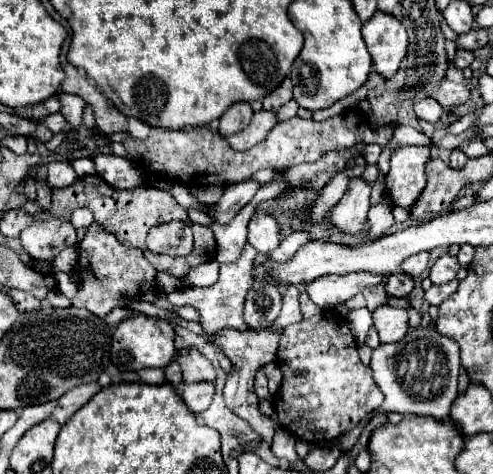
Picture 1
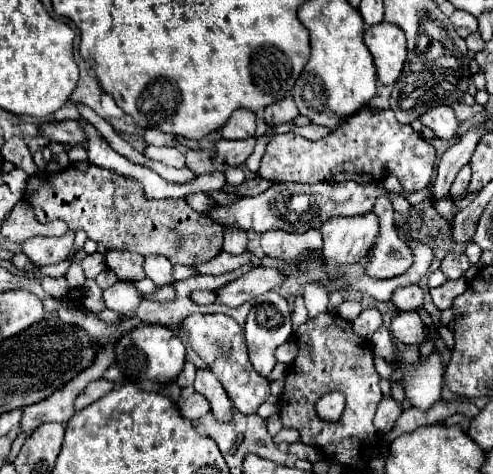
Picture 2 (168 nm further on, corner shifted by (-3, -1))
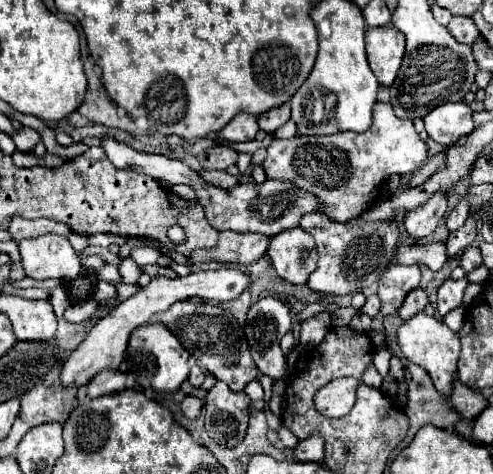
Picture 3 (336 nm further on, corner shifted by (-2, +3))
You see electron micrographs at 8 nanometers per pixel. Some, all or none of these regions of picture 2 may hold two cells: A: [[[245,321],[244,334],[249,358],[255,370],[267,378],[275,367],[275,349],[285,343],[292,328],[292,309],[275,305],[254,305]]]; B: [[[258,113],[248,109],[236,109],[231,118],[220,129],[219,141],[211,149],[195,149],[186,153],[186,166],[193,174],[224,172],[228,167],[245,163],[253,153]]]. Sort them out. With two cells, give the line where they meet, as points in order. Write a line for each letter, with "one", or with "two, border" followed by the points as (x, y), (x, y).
A: one
B: two, border (219, 137), (227, 139), (255, 137)

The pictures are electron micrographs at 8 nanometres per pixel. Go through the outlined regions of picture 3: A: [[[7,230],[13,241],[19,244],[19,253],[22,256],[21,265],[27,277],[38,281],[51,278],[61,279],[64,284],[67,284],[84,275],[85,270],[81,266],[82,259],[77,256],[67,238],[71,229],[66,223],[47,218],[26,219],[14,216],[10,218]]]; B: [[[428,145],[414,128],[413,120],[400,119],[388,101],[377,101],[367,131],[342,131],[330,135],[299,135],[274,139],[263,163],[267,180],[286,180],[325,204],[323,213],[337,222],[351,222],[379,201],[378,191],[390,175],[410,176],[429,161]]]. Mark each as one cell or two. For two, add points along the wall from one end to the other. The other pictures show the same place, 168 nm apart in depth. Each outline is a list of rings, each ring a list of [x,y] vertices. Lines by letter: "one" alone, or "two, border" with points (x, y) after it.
A: two, border (66, 237), (61, 234), (47, 233), (24, 238), (18, 243)
B: one

